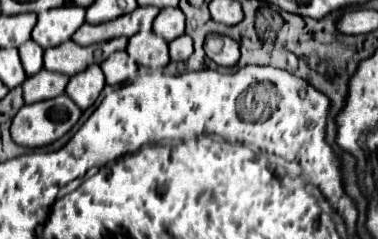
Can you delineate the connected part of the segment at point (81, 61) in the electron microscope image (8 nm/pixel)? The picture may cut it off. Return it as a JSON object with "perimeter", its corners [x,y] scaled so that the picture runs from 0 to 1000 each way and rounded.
{"perimeter":[[[333,155],[291,163],[280,180],[233,188],[233,197],[217,197],[217,188],[206,188],[185,163],[185,172],[175,172],[153,197],[132,197],[132,205],[116,213],[116,280],[127,297],[196,314],[196,305],[228,289],[233,272],[249,272],[249,264],[265,272],[302,213],[333,205],[333,188],[339,188]]]}

